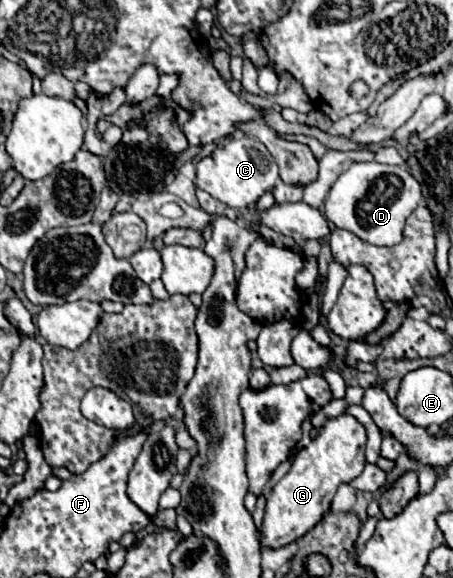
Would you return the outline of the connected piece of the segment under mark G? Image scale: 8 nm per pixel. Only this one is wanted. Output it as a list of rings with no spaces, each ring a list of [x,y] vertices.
[[[343,412],[337,418],[329,418],[317,438],[313,438],[293,460],[291,470],[275,484],[267,498],[265,518],[263,518],[263,544],[269,548],[281,548],[305,532],[309,532],[327,512],[339,484],[351,482],[361,474],[365,466],[365,426],[351,414]]]

